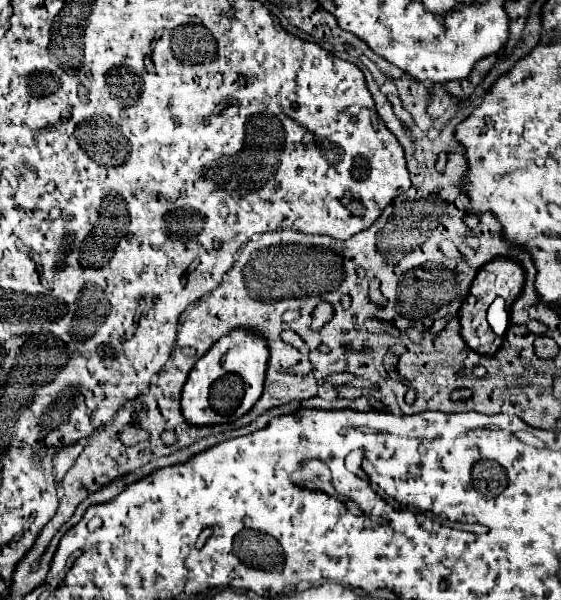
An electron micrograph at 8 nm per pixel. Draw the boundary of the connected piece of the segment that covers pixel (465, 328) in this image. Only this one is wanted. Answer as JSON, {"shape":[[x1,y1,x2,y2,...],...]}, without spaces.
{"shape":[[493,259,491,263,483,265,475,277,475,283,469,289,469,297,463,301,459,309,459,323,461,323,461,337,465,339,465,345,473,349,479,355,495,355,501,347,501,337,493,333,491,327,487,327,487,309,493,303,495,297,503,297,507,309,517,299,519,291,523,291,525,275,521,265,517,265,513,259]]}

